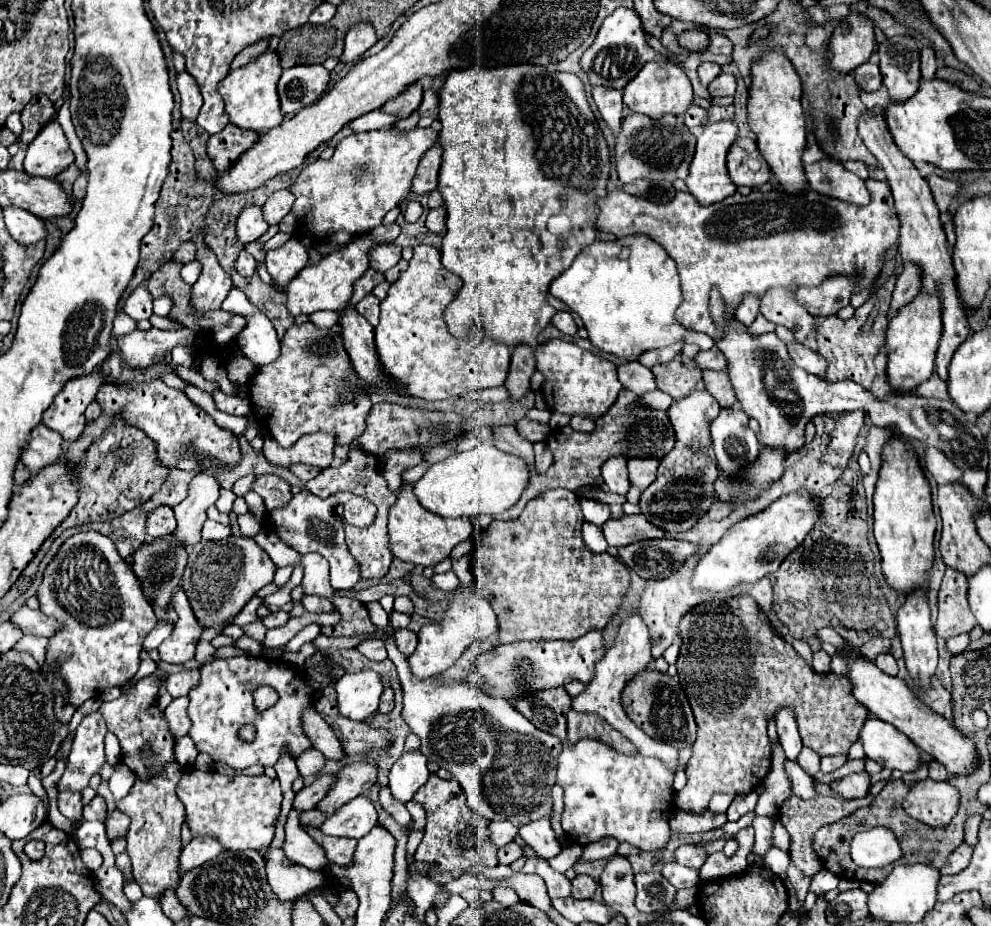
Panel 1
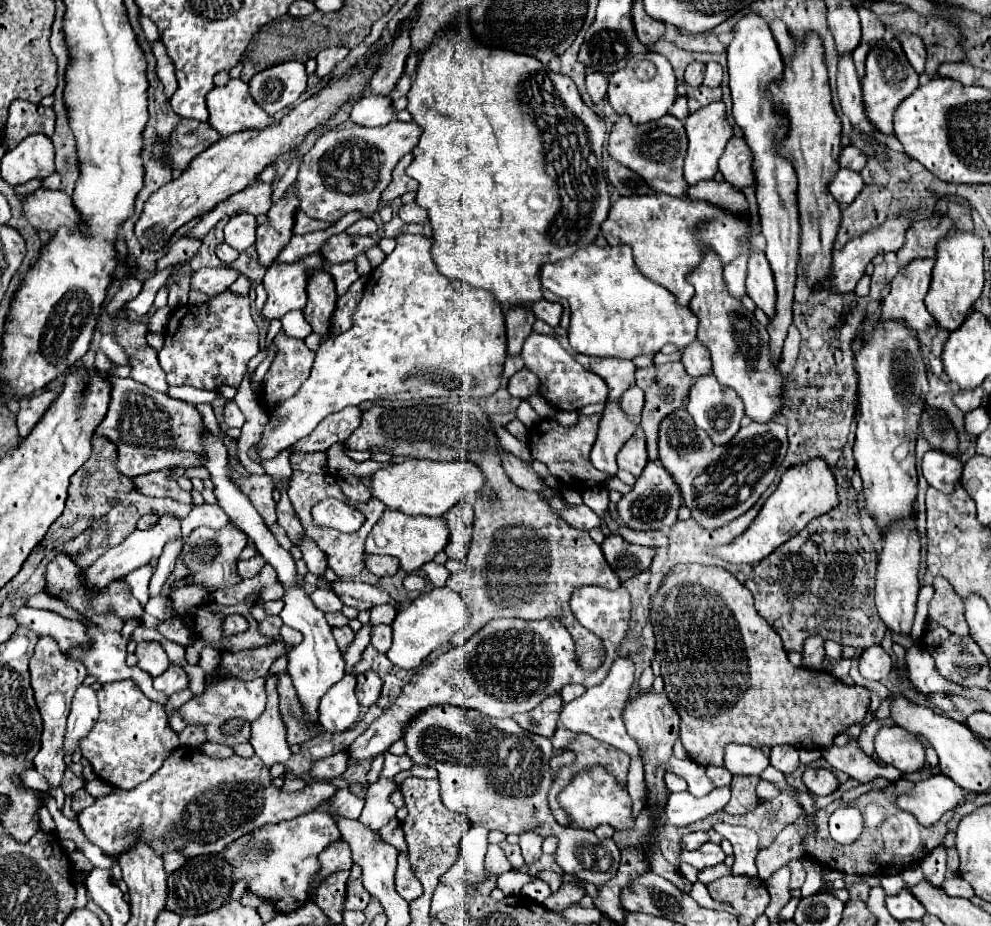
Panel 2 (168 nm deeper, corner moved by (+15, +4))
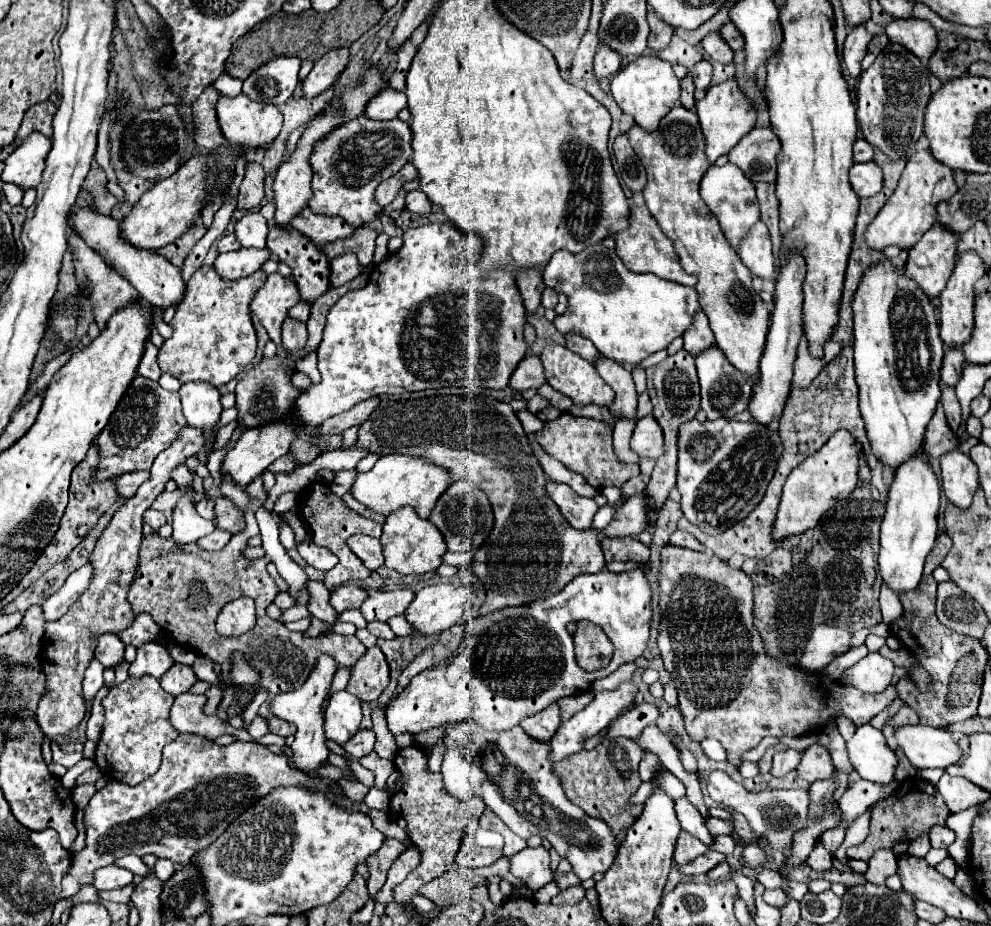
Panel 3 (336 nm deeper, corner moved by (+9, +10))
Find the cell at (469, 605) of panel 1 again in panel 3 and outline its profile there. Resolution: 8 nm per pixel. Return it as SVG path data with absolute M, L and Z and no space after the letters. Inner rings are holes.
M451 582L431 584L419 590L407 610L407 620L415 628L413 638L449 630L471 608L471 594L475 594L471 586Z

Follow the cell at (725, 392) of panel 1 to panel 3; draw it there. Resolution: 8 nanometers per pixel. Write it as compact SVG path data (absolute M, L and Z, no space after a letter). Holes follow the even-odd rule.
M695 312L691 326L687 328L687 332L683 332L683 340L685 340L683 348L693 356L697 356L699 352L703 352L703 348L709 348L715 342L705 312Z

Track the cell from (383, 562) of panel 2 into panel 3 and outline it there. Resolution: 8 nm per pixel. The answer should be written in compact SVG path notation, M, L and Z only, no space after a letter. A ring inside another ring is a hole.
M353 534L347 538L347 546L353 550L353 554L357 554L363 560L363 564L369 570L377 570L379 566L383 566L379 538L371 538L365 534Z

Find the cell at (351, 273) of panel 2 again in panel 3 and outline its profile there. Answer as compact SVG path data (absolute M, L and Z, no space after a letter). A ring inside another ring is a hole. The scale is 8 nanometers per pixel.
M343 254L339 258L333 258L329 262L331 266L331 276L329 276L329 286L343 286L357 278L361 274L361 266L357 262L355 254Z

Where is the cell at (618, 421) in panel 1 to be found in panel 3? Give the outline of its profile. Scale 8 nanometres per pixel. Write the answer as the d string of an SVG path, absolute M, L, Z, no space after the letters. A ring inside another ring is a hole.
M561 414L559 418L545 422L543 430L531 432L529 440L539 444L551 458L559 460L569 470L581 474L593 488L601 490L605 486L621 488L629 478L639 474L639 464L627 464L617 460L611 440L611 428L605 422L593 418L579 418L571 414Z

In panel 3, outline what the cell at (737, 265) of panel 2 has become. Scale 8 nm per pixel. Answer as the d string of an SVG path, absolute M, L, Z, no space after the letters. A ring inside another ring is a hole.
M727 162L721 168L711 166L701 180L701 196L707 202L707 206L711 208L711 212L719 218L729 242L737 248L739 240L743 240L743 236L747 234L751 224L755 224L755 220L759 220L759 206L757 206L753 182L731 162Z

